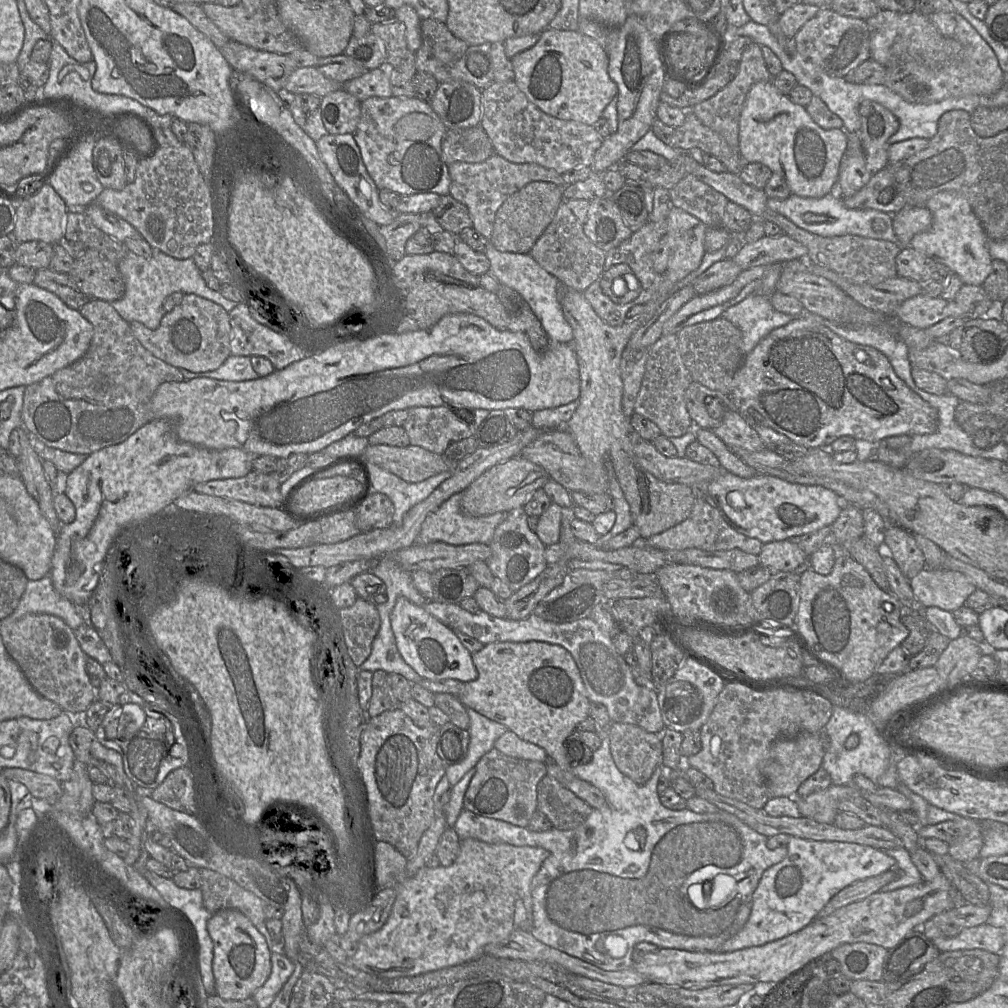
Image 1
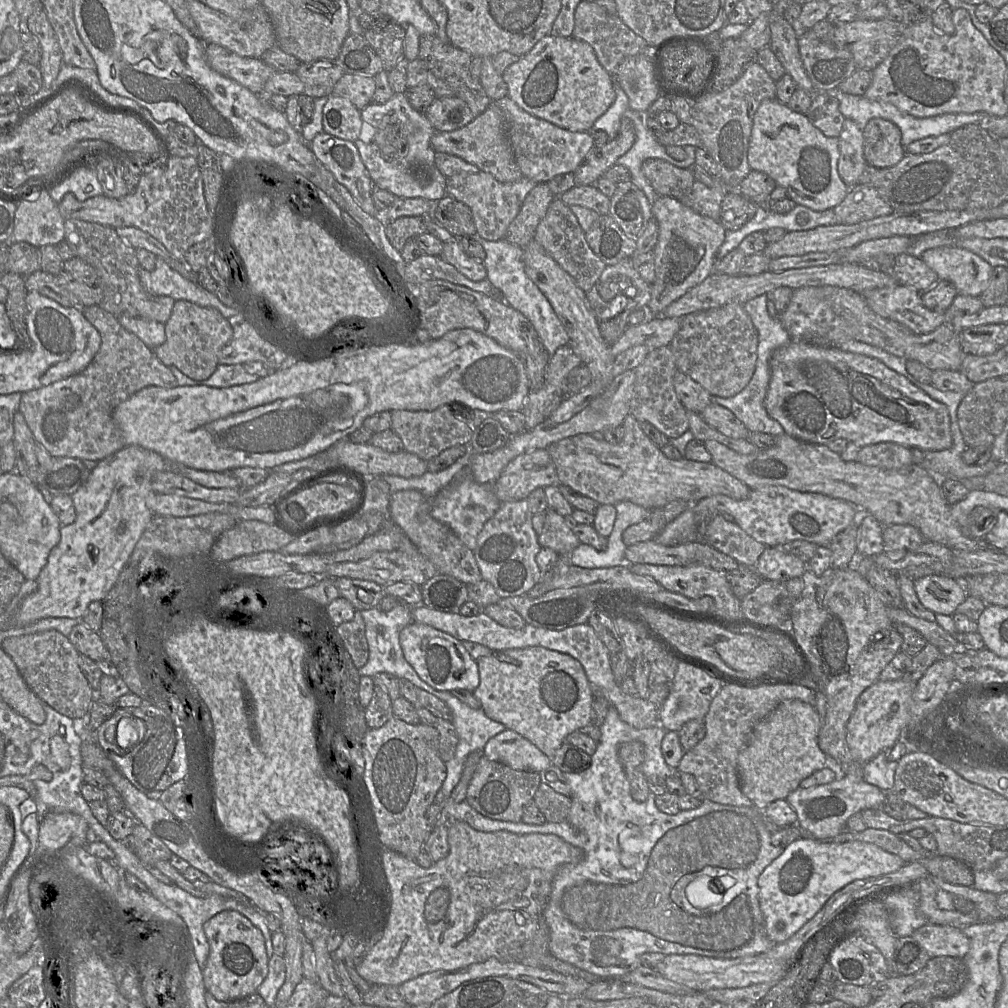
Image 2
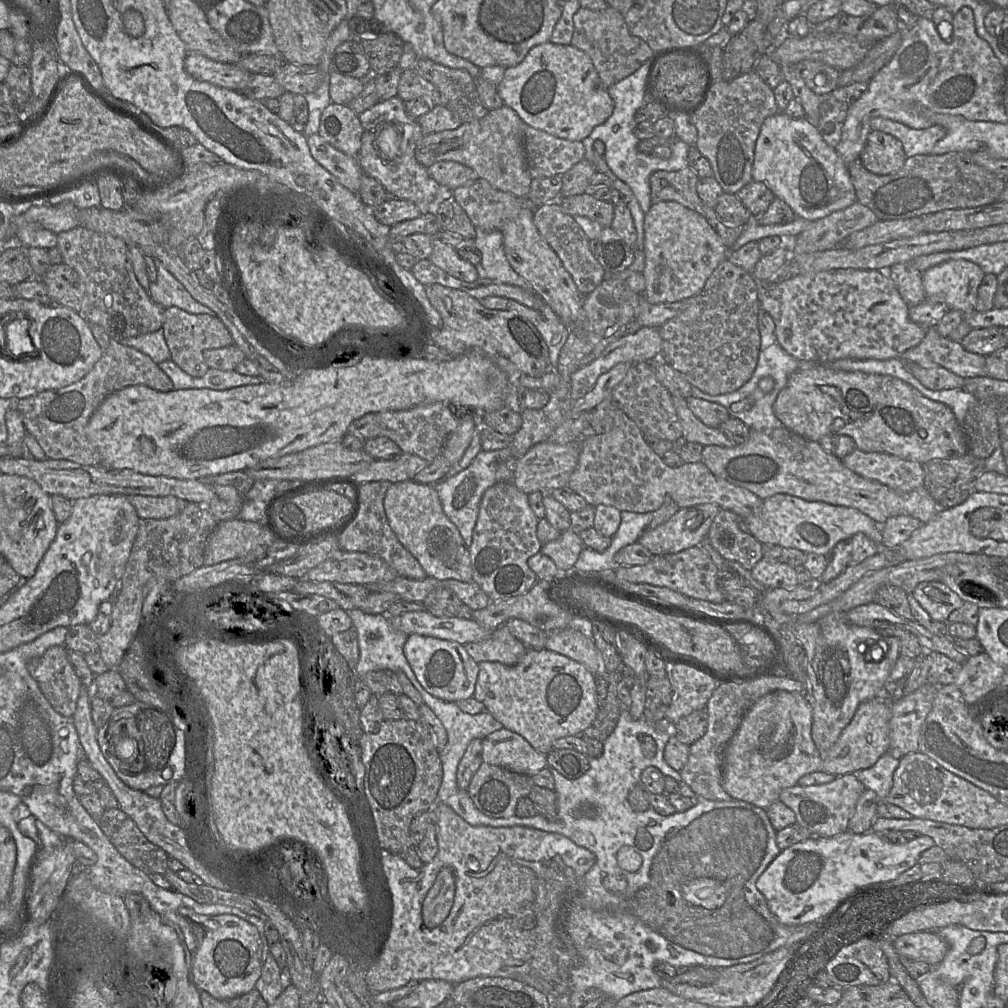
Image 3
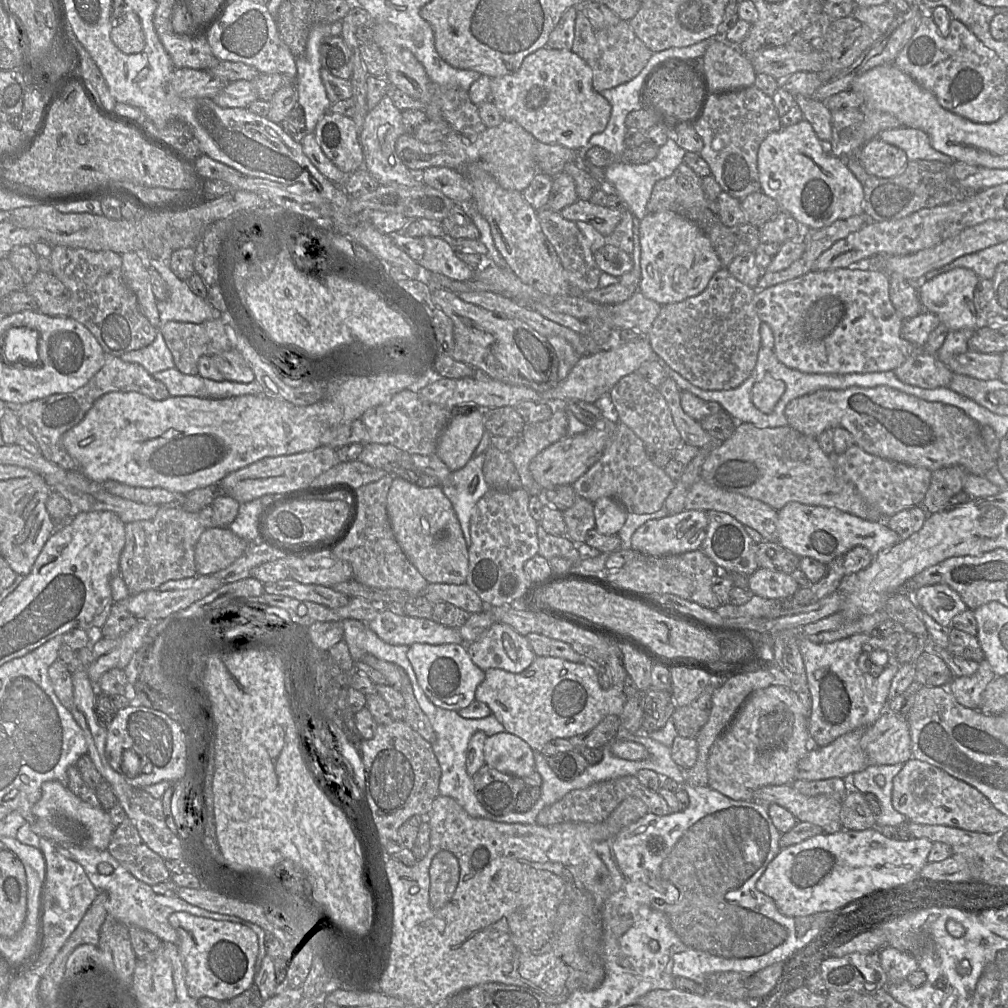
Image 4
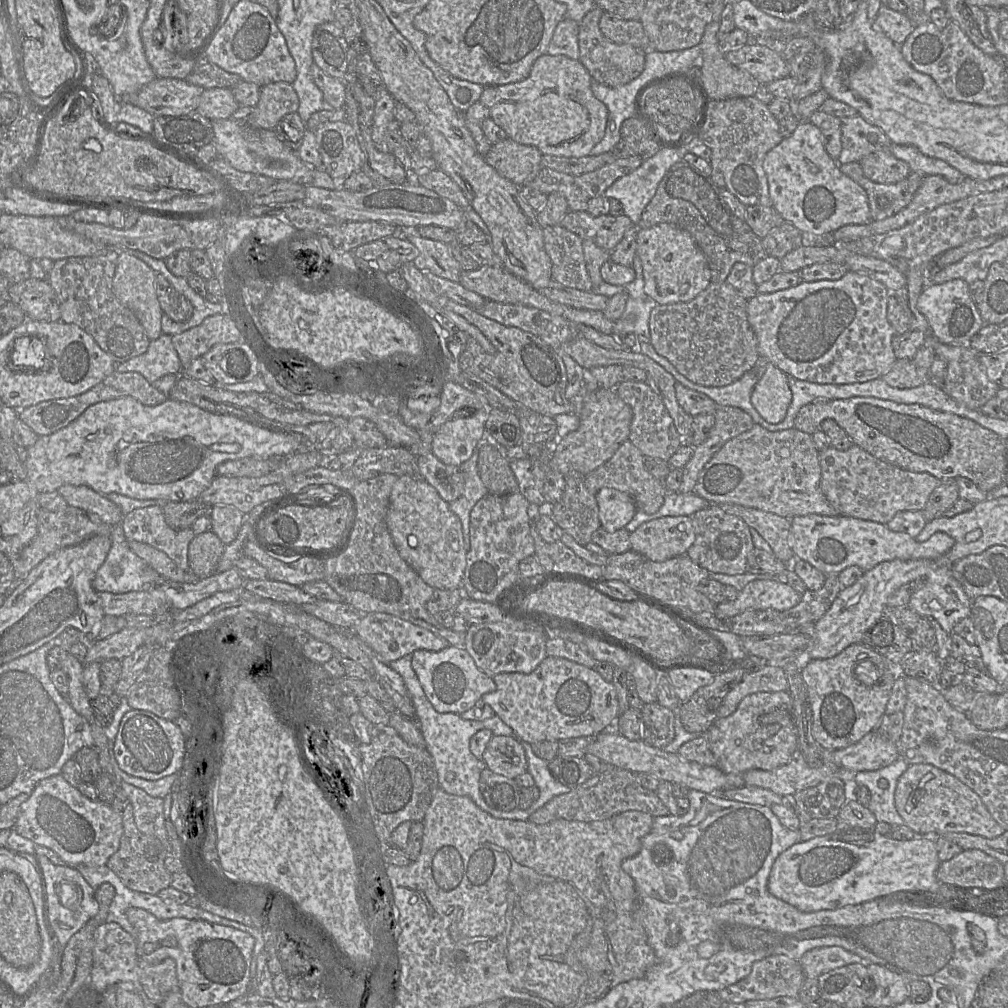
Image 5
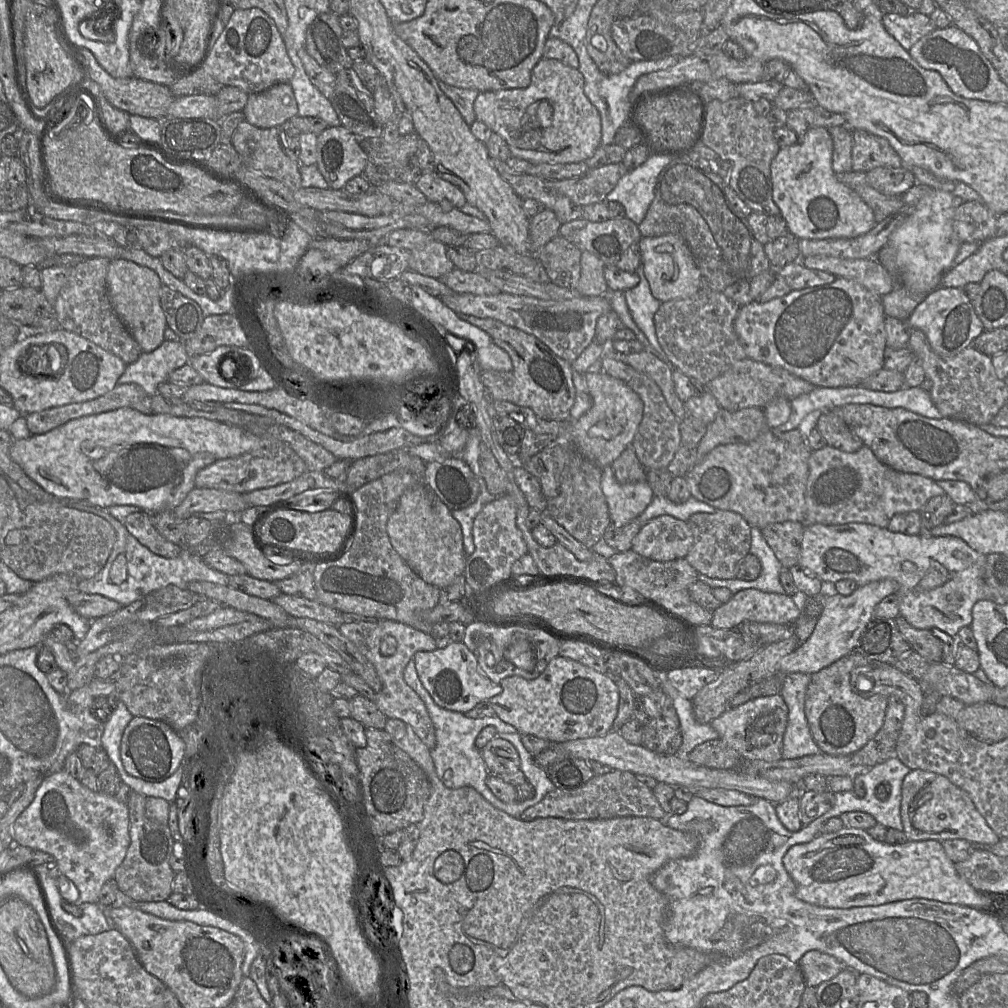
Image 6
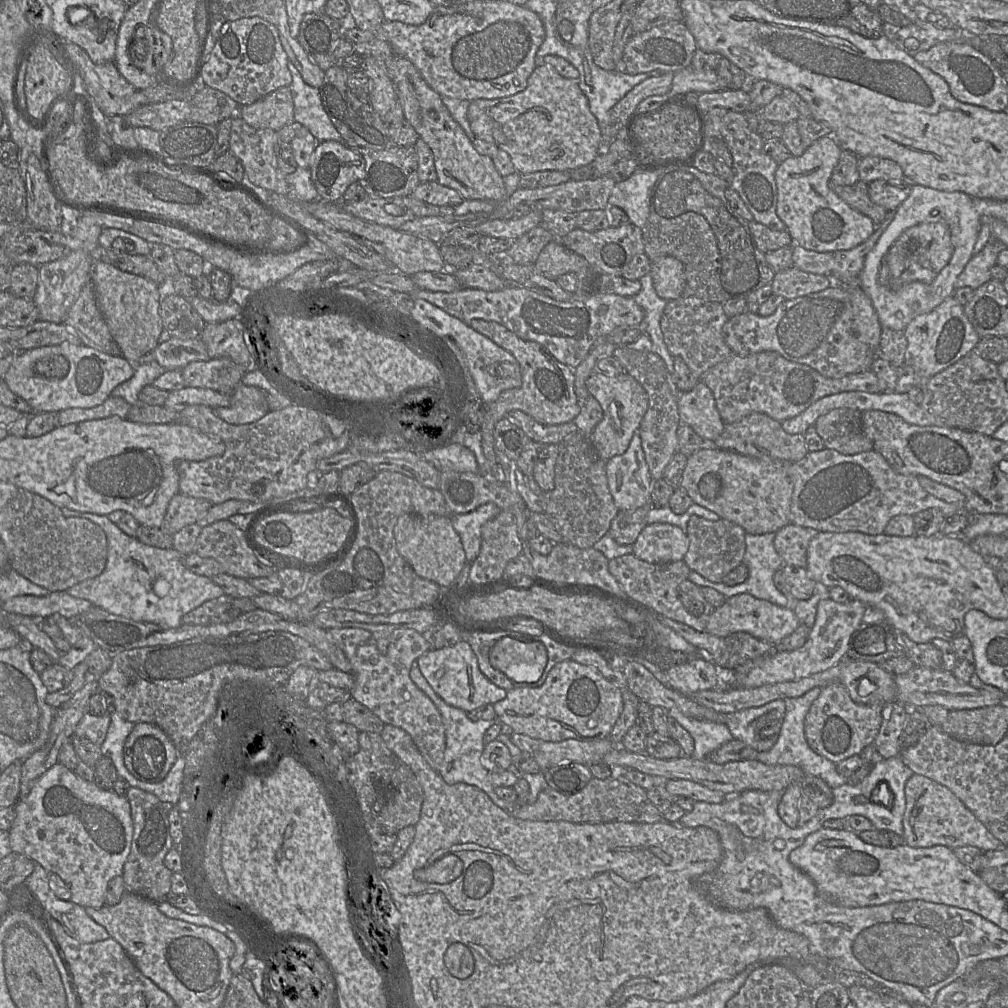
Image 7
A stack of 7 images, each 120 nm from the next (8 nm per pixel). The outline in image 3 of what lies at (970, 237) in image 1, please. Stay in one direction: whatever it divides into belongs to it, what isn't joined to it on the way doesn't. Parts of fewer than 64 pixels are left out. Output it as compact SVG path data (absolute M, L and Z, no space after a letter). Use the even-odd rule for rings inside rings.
M959 259L948 260L923 272L923 287L926 299L943 303L949 310L961 311L968 316L975 312L977 290L986 274L975 263Z

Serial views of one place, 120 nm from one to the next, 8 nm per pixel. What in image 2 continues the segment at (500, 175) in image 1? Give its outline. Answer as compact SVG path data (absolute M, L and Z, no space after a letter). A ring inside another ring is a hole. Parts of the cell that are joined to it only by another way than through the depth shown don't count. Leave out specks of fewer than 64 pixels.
M479 170L476 173L460 172L446 178L446 193L467 205L471 211L476 233L489 241L503 239L510 223L518 215L521 206L533 187L537 185L531 179L502 183L491 174Z

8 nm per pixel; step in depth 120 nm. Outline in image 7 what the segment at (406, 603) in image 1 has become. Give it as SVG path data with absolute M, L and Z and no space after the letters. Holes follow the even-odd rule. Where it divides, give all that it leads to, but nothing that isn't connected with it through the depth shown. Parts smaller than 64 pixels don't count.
M460 640L454 646L429 650L421 655L417 662L422 675L436 694L447 704L465 712L486 704L493 705L507 695L505 689L496 686L480 671L475 653L469 643L464 640Z

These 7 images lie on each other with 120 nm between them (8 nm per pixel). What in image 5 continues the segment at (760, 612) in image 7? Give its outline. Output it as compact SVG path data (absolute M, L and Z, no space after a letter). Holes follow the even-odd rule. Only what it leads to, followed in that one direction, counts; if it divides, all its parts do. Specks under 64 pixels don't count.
M757 579L749 582L734 601L724 601L714 610L721 620L749 610L785 611L800 602L801 594L787 583L773 579Z

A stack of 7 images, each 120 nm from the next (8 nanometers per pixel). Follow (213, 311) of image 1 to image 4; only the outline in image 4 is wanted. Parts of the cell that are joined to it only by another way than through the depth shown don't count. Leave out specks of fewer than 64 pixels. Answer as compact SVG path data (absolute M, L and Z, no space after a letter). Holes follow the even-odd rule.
M221 317L201 323L168 321L160 331L173 355L175 367L188 375L198 374L198 360L202 355L213 356L232 348L226 332L226 322Z

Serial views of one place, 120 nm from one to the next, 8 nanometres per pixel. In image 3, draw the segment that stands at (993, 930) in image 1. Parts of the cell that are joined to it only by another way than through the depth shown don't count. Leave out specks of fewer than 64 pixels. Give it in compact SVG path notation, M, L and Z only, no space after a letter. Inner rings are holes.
M935 931L904 934L897 937L892 944L900 957L929 965L939 964L948 951L947 944Z

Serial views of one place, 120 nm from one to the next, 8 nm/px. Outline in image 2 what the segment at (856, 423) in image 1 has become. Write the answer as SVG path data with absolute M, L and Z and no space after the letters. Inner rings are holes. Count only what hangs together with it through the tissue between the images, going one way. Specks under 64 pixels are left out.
M790 340L772 353L769 364L771 379L764 406L768 415L791 437L821 445L827 445L836 439L846 439L860 448L891 442L924 452L946 450L953 444L947 407L930 398L903 375L876 358L843 351L837 347L820 347Z

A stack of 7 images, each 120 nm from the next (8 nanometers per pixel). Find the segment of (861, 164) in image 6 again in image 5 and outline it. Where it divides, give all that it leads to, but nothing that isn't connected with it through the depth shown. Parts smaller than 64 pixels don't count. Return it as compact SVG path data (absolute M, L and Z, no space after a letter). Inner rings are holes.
M859 114L841 119L842 150L839 164L860 162L875 151L890 151L891 142L877 126L867 122Z

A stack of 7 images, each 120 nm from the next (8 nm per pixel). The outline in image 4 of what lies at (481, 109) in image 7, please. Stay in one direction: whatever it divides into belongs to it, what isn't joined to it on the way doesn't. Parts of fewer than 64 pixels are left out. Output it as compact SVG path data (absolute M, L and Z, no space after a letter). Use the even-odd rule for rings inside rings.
M547 46L527 55L517 72L491 78L491 100L504 120L518 123L534 138L580 150L590 138L605 130L611 105L592 85L592 70L572 50Z

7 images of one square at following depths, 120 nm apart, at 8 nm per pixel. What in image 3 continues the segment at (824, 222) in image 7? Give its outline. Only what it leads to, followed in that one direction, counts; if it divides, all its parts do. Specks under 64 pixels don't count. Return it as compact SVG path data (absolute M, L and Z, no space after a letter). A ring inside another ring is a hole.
M783 111L767 117L761 125L755 144L752 178L764 183L775 197L786 202L797 216L809 221L822 219L858 201L848 165L844 163L836 149L825 142L817 128L806 117L793 119Z

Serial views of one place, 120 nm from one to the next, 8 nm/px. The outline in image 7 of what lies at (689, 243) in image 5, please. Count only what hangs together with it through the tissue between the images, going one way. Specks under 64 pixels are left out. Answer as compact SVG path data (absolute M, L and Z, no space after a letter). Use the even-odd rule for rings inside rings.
M663 256L653 260L649 274L660 298L671 301L682 296L686 279L683 264L678 259Z

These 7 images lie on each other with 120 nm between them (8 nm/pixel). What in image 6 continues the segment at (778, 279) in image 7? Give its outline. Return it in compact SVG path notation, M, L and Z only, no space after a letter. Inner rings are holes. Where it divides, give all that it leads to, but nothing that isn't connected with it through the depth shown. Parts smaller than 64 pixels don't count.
M801 261L791 262L781 268L775 269L775 277L782 278L791 290L801 290L829 284L837 278L825 271L808 269Z

